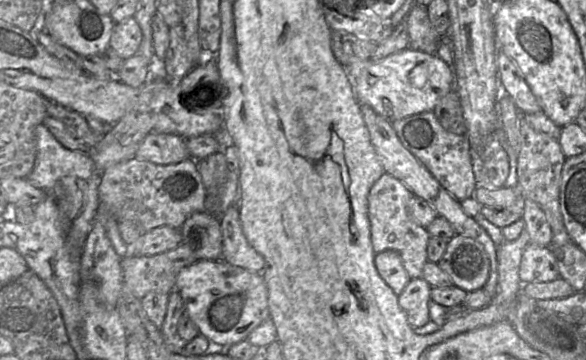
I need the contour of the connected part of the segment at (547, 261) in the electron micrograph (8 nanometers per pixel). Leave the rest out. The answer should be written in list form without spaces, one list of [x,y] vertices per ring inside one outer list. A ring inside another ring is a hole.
[[[529,243],[522,255],[519,276],[523,284],[550,282],[560,278],[552,248]]]

